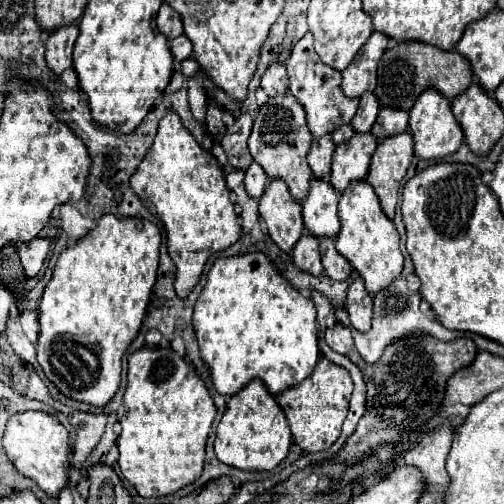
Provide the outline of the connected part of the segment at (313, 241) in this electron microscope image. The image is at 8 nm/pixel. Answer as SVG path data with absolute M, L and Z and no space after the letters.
M305 232L301 236L301 240L293 248L293 264L297 268L301 268L303 272L313 274L313 276L323 274L321 258L319 258L319 240L317 240L317 236L311 236L309 232Z

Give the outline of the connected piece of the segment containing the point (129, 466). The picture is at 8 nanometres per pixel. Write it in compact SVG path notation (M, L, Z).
M143 346L127 358L127 390L123 396L125 414L121 416L123 432L119 434L119 466L123 476L137 488L141 496L165 496L197 480L203 472L205 444L217 408L209 394L207 384L197 370L179 356L173 348L149 348Z

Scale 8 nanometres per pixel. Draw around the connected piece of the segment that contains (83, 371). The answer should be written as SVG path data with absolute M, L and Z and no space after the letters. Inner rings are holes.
M105 214L89 234L77 240L77 244L65 248L57 258L53 276L43 290L39 304L41 328L37 362L61 394L93 406L105 406L115 396L121 382L121 358L141 330L151 288L157 278L159 246L161 234L153 222L145 218L119 218L115 214Z

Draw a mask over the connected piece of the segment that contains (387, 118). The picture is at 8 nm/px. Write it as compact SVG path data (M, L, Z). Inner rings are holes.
M381 108L379 118L377 118L377 128L379 130L371 130L371 134L375 134L377 140L383 140L385 136L393 136L393 134L401 134L407 130L407 120L409 114L397 108Z

